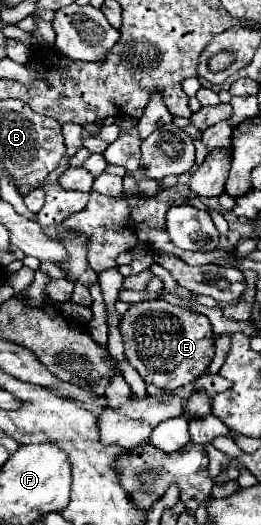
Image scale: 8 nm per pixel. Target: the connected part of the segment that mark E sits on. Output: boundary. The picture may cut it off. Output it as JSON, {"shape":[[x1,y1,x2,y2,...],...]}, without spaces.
{"shape":[[166,301,134,303,118,325,124,339,124,355,150,385,178,389,202,377,214,357,214,333,206,315,174,307]]}

